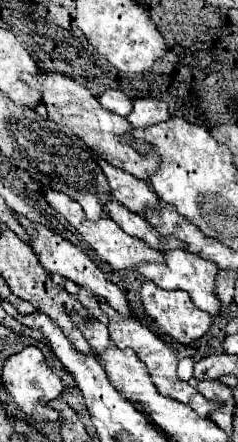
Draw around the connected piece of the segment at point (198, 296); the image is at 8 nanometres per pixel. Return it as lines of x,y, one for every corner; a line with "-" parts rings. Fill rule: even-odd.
175,249
175,251
167,251
165,253
165,263
143,263
139,265
139,273
153,281
159,289
183,289
189,293
191,301
205,313
209,313
209,317
217,317
221,313
221,301
215,293
215,277
219,273
217,265
213,265
213,261
207,261
203,257
199,257
197,253
189,253
183,249

